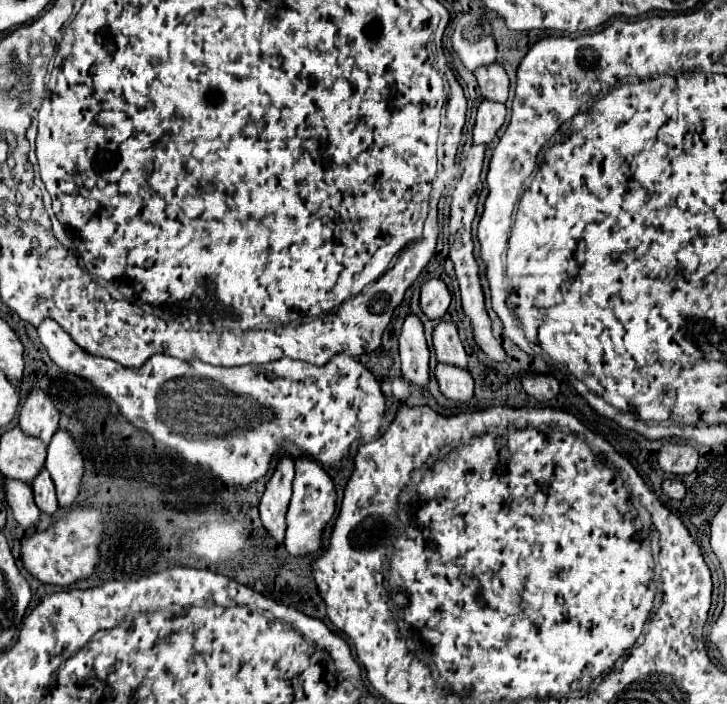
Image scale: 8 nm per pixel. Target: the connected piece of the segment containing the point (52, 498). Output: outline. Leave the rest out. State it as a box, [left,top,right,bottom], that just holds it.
[32,470,58,516]

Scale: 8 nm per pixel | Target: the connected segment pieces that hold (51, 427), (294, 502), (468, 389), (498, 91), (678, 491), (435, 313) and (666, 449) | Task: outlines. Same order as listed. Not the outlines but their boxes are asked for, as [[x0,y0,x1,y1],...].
[[20,390,58,444],[286,458,336,558],[436,364,474,402],[474,64,508,102],[662,480,686,500],[420,278,450,320],[658,444,698,476]]

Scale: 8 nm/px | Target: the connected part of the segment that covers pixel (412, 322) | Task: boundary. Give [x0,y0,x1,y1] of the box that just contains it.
[400,314,430,388]

